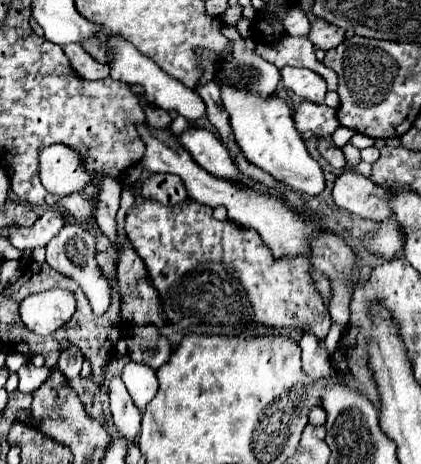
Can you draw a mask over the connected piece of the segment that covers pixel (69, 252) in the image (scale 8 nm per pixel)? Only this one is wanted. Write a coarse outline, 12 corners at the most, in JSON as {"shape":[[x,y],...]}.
{"shape":[[65,225],[47,245],[47,263],[71,277],[99,317],[111,283],[95,261],[95,237]]}

